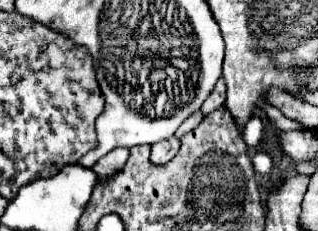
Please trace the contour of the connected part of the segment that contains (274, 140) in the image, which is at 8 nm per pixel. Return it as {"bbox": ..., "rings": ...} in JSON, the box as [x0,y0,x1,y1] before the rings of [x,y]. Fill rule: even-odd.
{"bbox":[248,118,288,164],"rings":[[[266,118],[266,128],[264,128],[264,134],[262,134],[262,140],[258,146],[254,148],[248,148],[248,156],[254,158],[258,152],[266,152],[270,158],[272,158],[272,164],[278,164],[282,162],[284,158],[288,158],[288,154],[282,150],[280,146],[280,136],[282,136],[282,130],[276,128],[268,118]]]}

